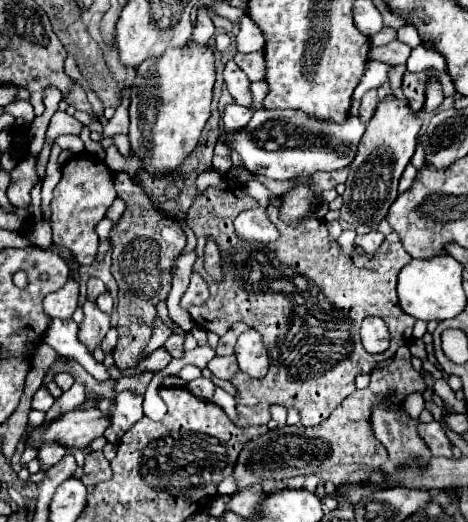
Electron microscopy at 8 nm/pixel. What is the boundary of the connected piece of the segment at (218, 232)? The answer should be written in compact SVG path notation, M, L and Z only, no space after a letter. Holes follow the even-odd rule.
M225 177L221 185L207 187L205 193L195 199L193 207L187 211L187 225L193 230L197 239L197 261L193 271L199 273L209 285L209 299L201 306L192 306L188 312L193 321L217 335L221 335L221 329L229 329L235 321L243 321L249 327L255 327L263 343L269 351L269 373L263 379L233 379L233 387L237 389L235 407L237 407L237 427L249 427L249 425L265 425L269 421L269 407L271 405L283 405L283 407L295 407L301 413L301 425L313 427L327 419L333 409L355 391L355 377L359 373L371 373L379 363L393 359L395 351L401 345L409 343L409 337L413 333L415 319L401 311L397 301L397 273L401 267L405 267L411 261L411 255L401 247L401 241L395 233L389 233L375 253L357 251L353 255L347 255L339 249L337 241L331 241L327 227L319 219L305 219L301 223L283 223L279 221L279 205L273 205L273 217L277 229L283 233L273 243L245 243L239 239L233 227L233 219L245 211L257 205L253 197L249 197L243 191L243 183L237 179ZM207 238L215 239L221 255L223 255L223 275L225 279L217 283L206 273L203 265L204 246ZM367 315L377 315L383 321L389 321L389 333L391 333L391 347L381 355L369 355L359 341L359 327L361 321Z

